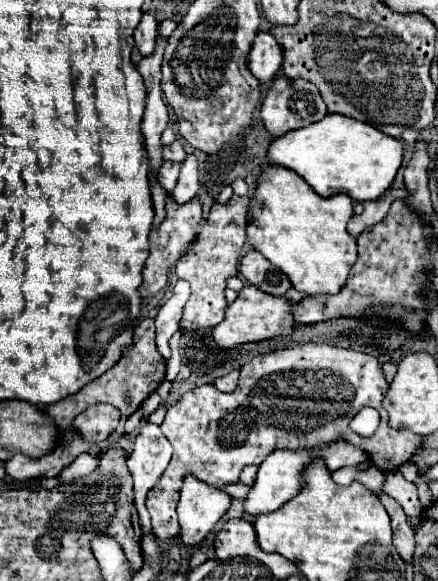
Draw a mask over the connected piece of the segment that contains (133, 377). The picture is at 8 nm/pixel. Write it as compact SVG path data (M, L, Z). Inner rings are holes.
M146 318L134 330L134 344L124 352L122 360L112 370L108 370L100 378L96 378L90 384L86 384L80 392L68 396L70 402L64 400L64 404L54 404L54 406L50 406L46 410L48 410L48 414L56 416L56 424L58 424L60 432L62 430L74 430L74 418L80 412L84 412L88 406L100 404L100 402L108 402L108 404L116 406L122 412L124 420L126 420L160 386L160 382L164 378L164 370L166 370L166 362L158 354L156 342L154 342L154 320Z

